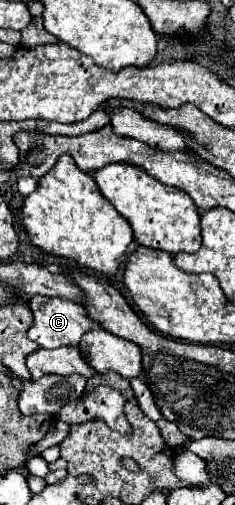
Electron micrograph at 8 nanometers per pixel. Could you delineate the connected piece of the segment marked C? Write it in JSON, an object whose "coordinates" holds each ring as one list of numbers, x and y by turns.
{"coordinates":[[33,296,33,300,29,300,29,308,33,310,35,322,27,336,41,348,79,344,83,334,99,326,89,318,87,308,79,302]]}

